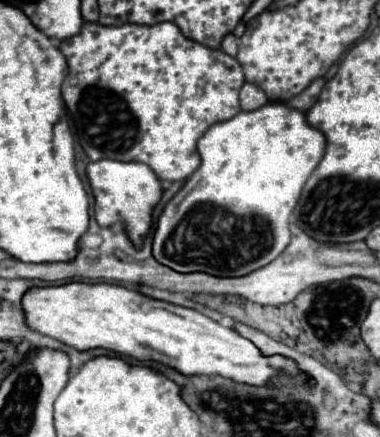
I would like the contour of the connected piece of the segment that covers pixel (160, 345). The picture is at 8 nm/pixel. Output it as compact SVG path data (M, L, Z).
M69 282L61 286L33 286L23 294L21 308L29 328L77 350L107 348L135 360L163 362L187 376L221 374L255 386L263 386L279 370L297 374L293 360L261 356L233 328L225 328L197 310L161 302L117 284Z

